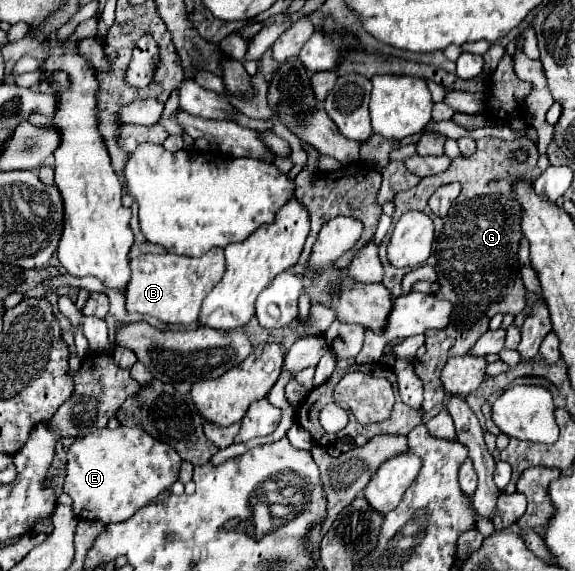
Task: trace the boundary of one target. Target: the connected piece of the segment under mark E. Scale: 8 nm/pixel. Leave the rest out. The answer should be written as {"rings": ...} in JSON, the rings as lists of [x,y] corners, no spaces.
{"rings":[[[116,427],[116,429],[96,429],[84,437],[76,437],[74,443],[68,449],[68,463],[66,463],[66,481],[64,491],[72,497],[72,509],[76,517],[80,519],[98,519],[104,525],[120,523],[130,519],[140,507],[148,505],[160,491],[166,487],[172,487],[172,483],[178,479],[180,469],[180,457],[178,453],[166,445],[156,441],[152,435],[148,435],[140,427]]]}

